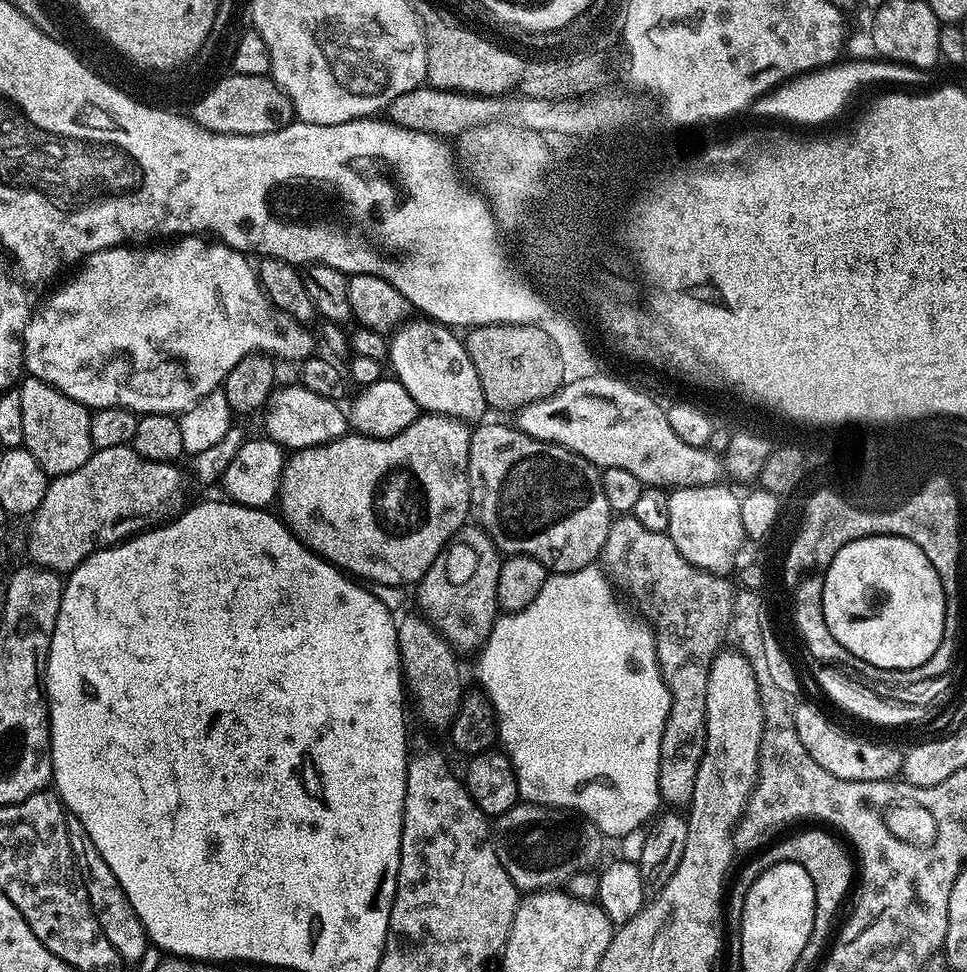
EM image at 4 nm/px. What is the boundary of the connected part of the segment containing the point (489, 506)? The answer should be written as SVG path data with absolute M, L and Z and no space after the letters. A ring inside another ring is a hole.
M483 424L472 428L470 442L471 519L483 528L501 553L529 556L542 562L553 573L577 572L595 565L601 559L614 519L610 502L606 502L606 494L602 492L601 469L557 444L530 438L510 424Z

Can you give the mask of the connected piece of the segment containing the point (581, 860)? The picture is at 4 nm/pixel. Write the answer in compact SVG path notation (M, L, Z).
M517 802L494 824L494 843L498 858L506 874L510 874L517 889L524 894L567 885L571 876L595 869L601 863L599 839L601 837L593 824L581 822L568 814L542 811L541 805L527 802Z

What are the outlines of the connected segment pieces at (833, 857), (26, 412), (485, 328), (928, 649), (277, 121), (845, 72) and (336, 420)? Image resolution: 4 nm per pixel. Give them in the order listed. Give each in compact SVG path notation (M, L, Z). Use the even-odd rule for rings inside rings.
M820 826L805 828L808 828L805 832L796 832L793 836L778 841L777 844L775 842L769 843L763 850L757 851L749 859L753 860L745 868L739 869L738 875L753 884L760 873L784 860L802 866L802 870L806 870L806 874L810 874L810 882L814 882L814 894L816 895L816 913L814 914L811 947L813 949L824 947L827 949L830 944L830 937L833 935L832 923L836 920L836 911L839 910L840 903L847 898L848 891L851 888L853 891L854 888L854 860L849 849L831 831ZM847 851L850 857L848 857ZM828 935L830 935L829 940Z
M25 375L18 384L22 398L23 447L42 466L50 478L78 470L93 454L90 422L92 412L74 398L62 394L54 386L36 376Z
M477 324L467 329L464 349L470 354L470 362L474 362L474 370L478 370L478 382L482 382L489 409L512 414L561 388L560 363L553 356L549 339L544 339L548 331L547 327L533 324Z
M898 536L858 538L834 554L822 575L826 626L870 666L910 670L938 650L947 613L945 594L930 559L914 542Z
M228 74L225 80L220 80L196 105L190 113L191 119L207 132L227 132L241 138L255 138L258 134L277 132L286 124L293 123L292 106L284 92L277 86L275 80L268 76L238 76Z
M883 58L871 59L845 59L826 68L818 68L802 76L796 76L787 84L782 84L760 97L750 109L751 115L769 116L772 120L789 120L792 124L828 124L851 102L855 92L860 92L871 84L912 86L908 84L918 83L922 76L921 69L909 68L907 64L894 64Z
M293 382L289 388L277 387L263 409L264 428L267 439L273 440L285 450L313 448L319 444L329 444L345 435L350 428L350 420L340 409L341 405L330 398L322 398L322 394L314 394L314 390L306 390L299 383Z

